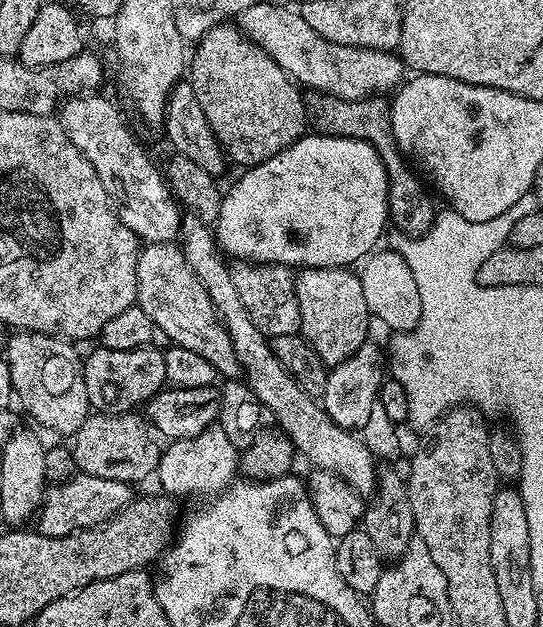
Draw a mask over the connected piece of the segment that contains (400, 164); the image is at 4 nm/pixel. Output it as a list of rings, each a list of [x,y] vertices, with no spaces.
[[[324,95],[314,98],[314,101],[308,102],[307,113],[316,132],[324,133],[326,137],[350,137],[371,143],[383,159],[389,176],[389,216],[392,224],[397,224],[402,229],[398,229],[402,234],[411,237],[419,237],[427,232],[432,227],[433,220],[437,218],[439,209],[438,206],[433,206],[434,194],[425,190],[426,182],[414,172],[397,149],[389,122],[390,102],[380,96],[370,97],[367,101],[340,101],[338,97]]]

